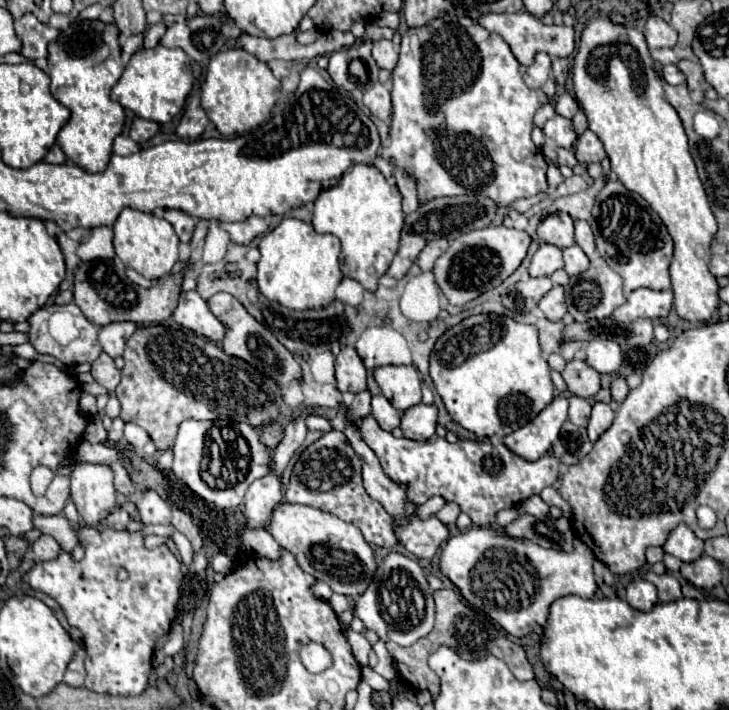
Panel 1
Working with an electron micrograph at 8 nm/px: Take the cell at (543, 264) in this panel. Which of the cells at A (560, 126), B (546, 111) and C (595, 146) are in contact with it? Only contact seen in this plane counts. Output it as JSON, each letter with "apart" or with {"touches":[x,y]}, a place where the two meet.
{"A":"apart","B":"apart","C":"apart"}

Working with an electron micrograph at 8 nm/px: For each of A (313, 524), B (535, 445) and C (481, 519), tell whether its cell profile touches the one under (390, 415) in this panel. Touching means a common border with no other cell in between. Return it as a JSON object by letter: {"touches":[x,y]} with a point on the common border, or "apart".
{"A":"apart","B":"apart","C":{"touches":[379,425]}}

